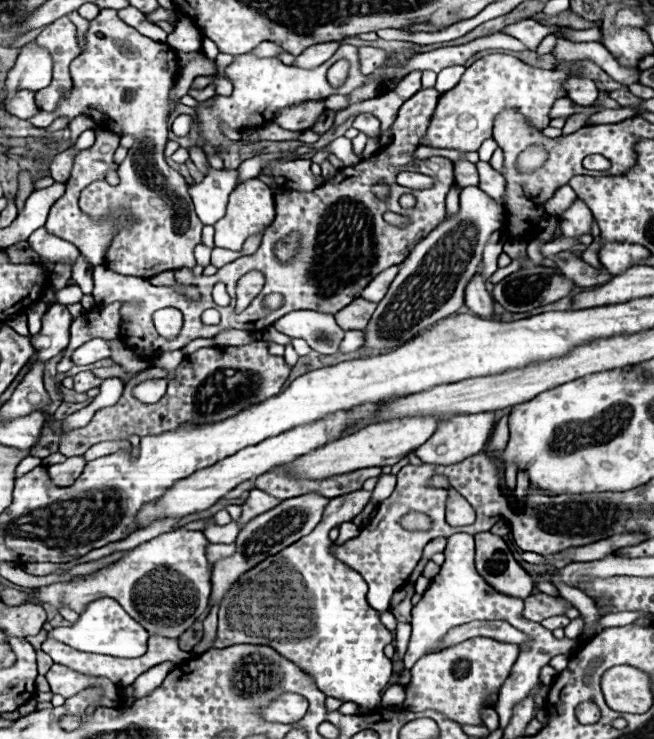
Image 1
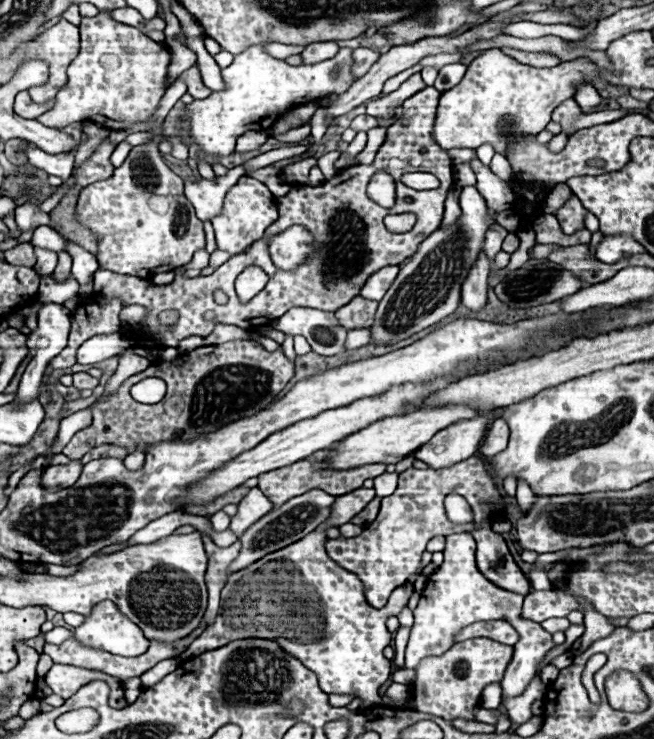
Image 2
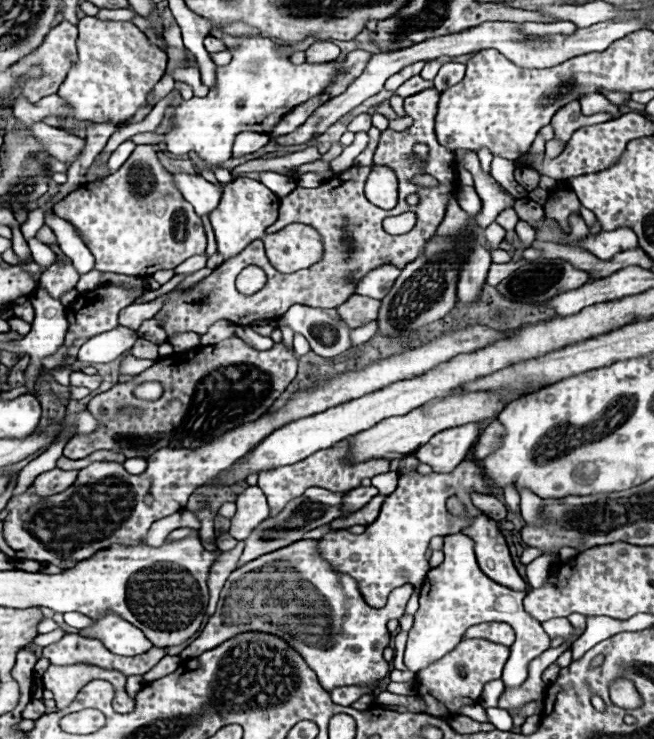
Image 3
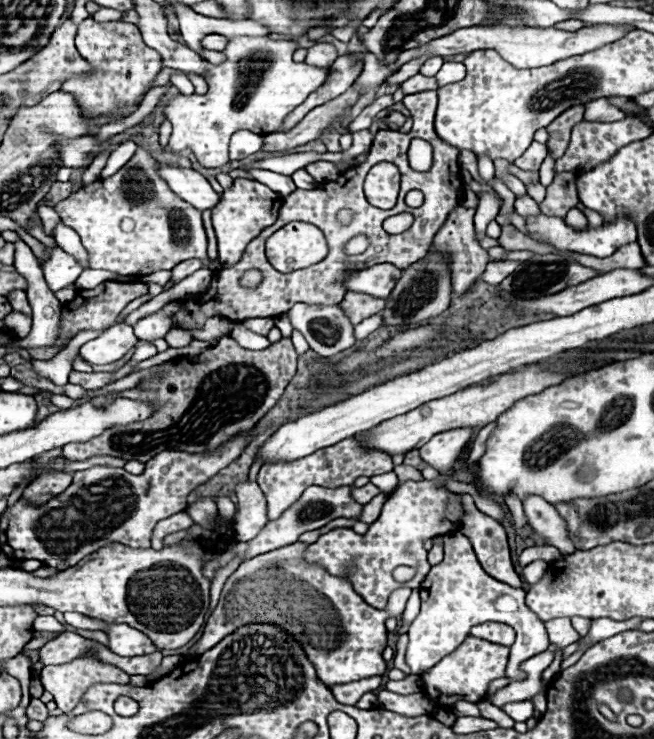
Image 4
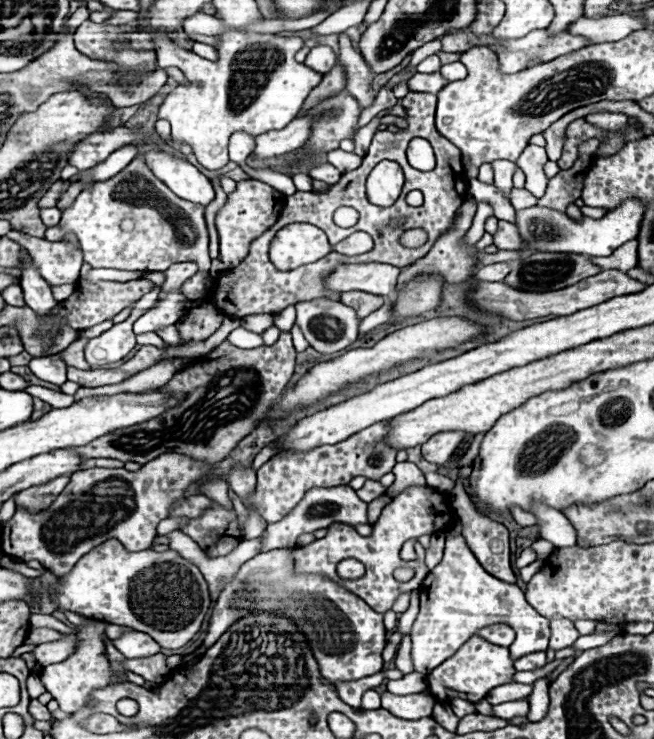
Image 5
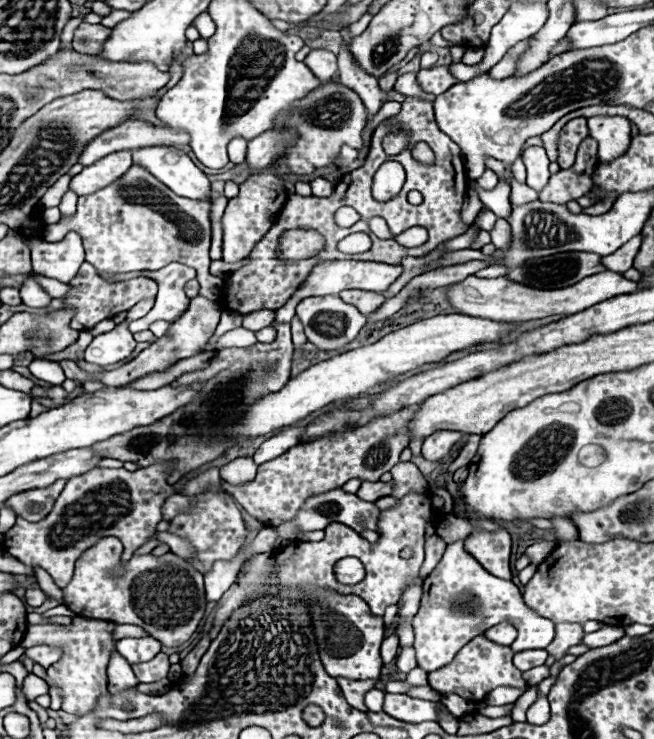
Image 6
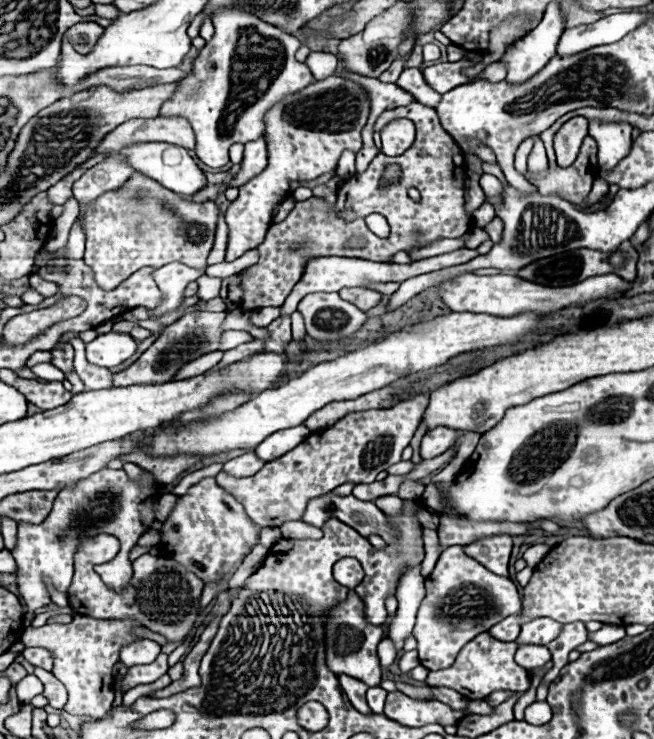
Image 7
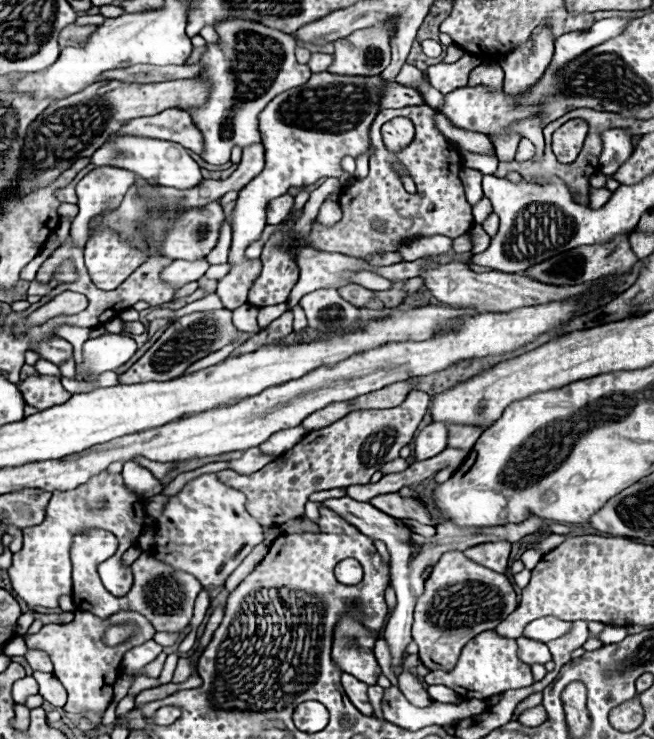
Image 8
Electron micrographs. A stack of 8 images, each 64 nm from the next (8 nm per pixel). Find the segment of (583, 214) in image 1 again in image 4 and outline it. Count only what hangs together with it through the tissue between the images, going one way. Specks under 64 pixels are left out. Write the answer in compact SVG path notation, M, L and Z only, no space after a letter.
M562 172L554 176L554 182L546 190L544 202L540 202L540 210L548 216L564 218L570 208L576 208L578 194L576 194L576 174Z

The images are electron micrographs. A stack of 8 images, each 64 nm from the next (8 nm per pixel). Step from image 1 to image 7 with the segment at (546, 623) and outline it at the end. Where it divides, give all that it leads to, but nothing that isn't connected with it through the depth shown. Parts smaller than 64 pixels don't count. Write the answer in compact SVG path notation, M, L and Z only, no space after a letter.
M564 624L562 626L560 636L548 644L548 650L552 654L554 666L552 666L552 670L546 672L546 676L544 676L542 682L552 682L554 678L558 678L558 672L568 664L568 654L576 646L584 644L588 640L586 636L588 636L588 632L586 632L584 624Z

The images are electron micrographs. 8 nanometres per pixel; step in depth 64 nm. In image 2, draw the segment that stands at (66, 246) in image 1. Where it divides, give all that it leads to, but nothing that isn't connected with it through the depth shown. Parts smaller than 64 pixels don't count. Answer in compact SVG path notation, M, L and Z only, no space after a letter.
M38 226L32 234L32 240L30 240L32 246L36 248L44 248L44 250L52 250L52 252L66 252L66 240L56 232L52 230L50 226Z

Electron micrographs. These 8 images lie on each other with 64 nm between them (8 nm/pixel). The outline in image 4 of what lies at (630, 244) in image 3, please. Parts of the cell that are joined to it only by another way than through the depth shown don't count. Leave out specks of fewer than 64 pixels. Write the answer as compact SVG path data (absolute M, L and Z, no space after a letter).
M528 216L526 218L526 228L530 232L532 238L536 240L544 240L546 244L552 244L554 248L560 250L570 250L570 252L580 252L580 254L590 254L590 256L598 256L598 258L608 258L612 256L622 244L632 244L636 242L636 228L634 222L628 218L618 218L612 224L604 224L600 228L586 228L582 232L570 228L562 218L556 216Z

